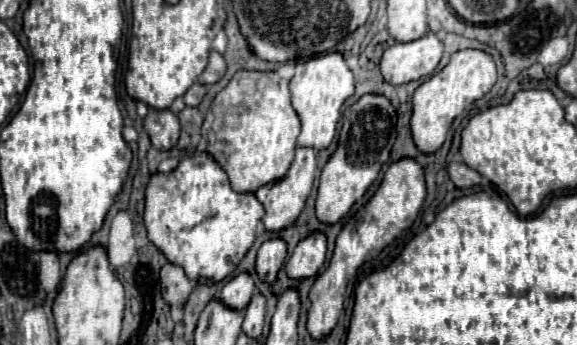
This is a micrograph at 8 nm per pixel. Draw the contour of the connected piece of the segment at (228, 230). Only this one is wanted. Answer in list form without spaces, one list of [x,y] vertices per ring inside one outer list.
[[[204,151],[180,159],[178,167],[170,173],[154,173],[144,193],[144,225],[150,241],[174,265],[182,265],[192,281],[222,281],[230,275],[256,239],[256,227],[264,217],[264,207],[254,193],[238,193],[230,187],[226,171]]]

